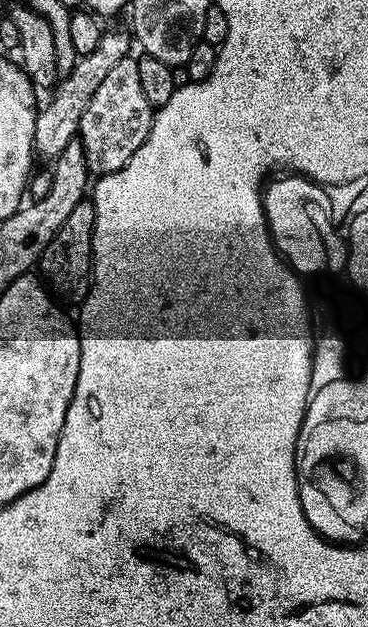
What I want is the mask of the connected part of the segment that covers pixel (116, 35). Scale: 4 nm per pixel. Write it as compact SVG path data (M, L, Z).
M105 29L102 33L102 41L98 41L98 49L94 49L94 53L79 56L74 69L70 69L70 73L55 84L54 90L51 92L51 94L53 93L52 100L45 107L43 104L37 110L32 149L39 158L41 155L45 161L56 159L58 153L62 153L62 149L66 149L66 145L70 145L70 141L77 138L82 113L86 113L86 105L90 105L94 93L98 93L98 85L102 85L102 81L106 81L110 69L114 69L114 65L118 65L118 61L129 58L128 39L130 43L130 35L127 30L124 31Z

